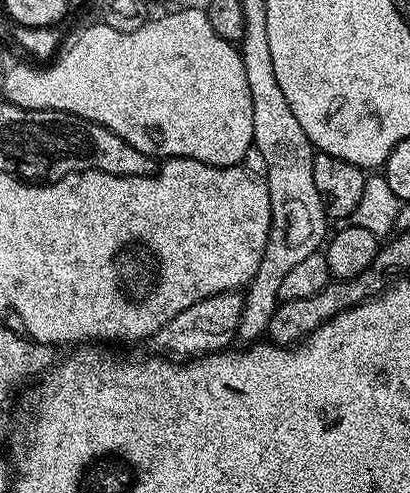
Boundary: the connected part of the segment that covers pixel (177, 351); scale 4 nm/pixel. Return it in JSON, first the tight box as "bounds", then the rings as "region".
{"bounds":[152,292,244,363],"region":[[[241,292],[217,293],[200,303],[192,303],[188,311],[180,311],[176,319],[172,319],[160,331],[156,331],[152,338],[153,352],[167,359],[179,363],[189,362],[191,359],[205,357],[207,353],[221,353],[227,348],[231,340],[235,340],[244,297]]]}

